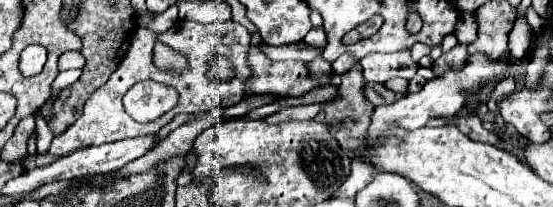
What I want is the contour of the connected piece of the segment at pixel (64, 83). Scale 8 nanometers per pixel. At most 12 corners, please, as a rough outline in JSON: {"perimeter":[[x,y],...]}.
{"perimeter":[[59,72],[53,82],[53,92],[71,86],[79,72]]}

